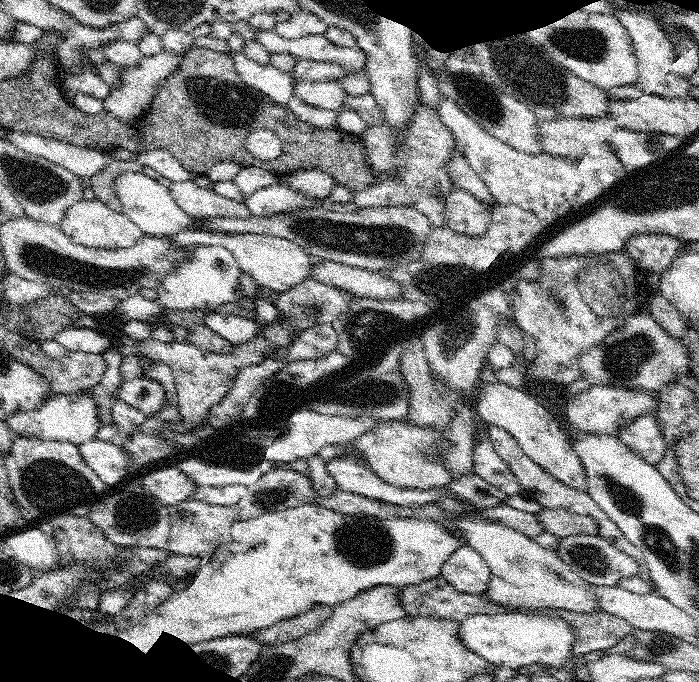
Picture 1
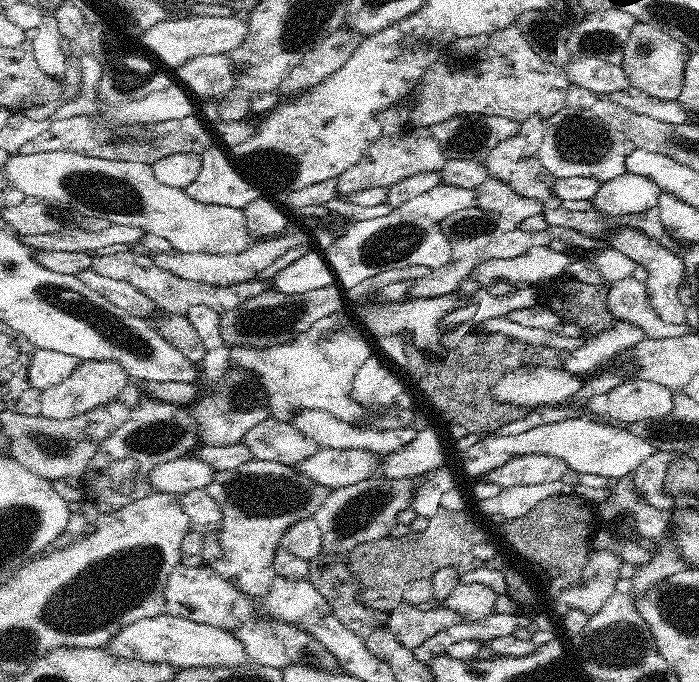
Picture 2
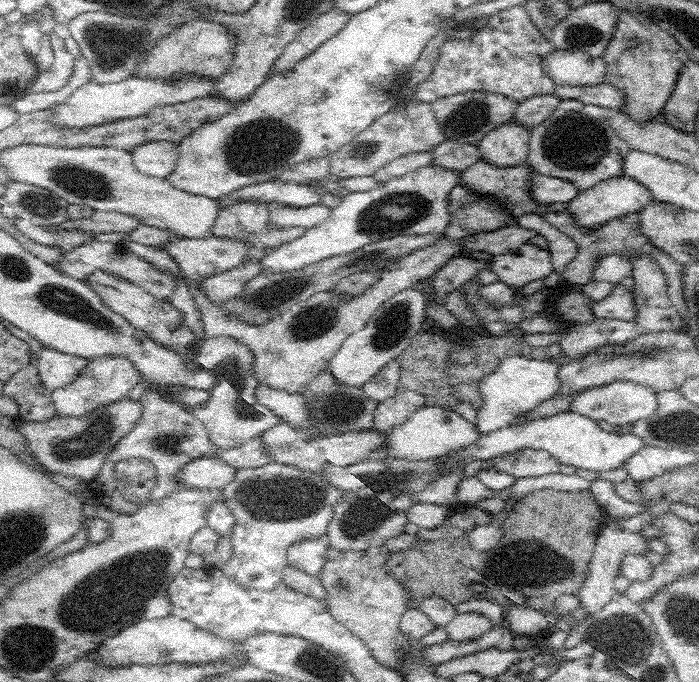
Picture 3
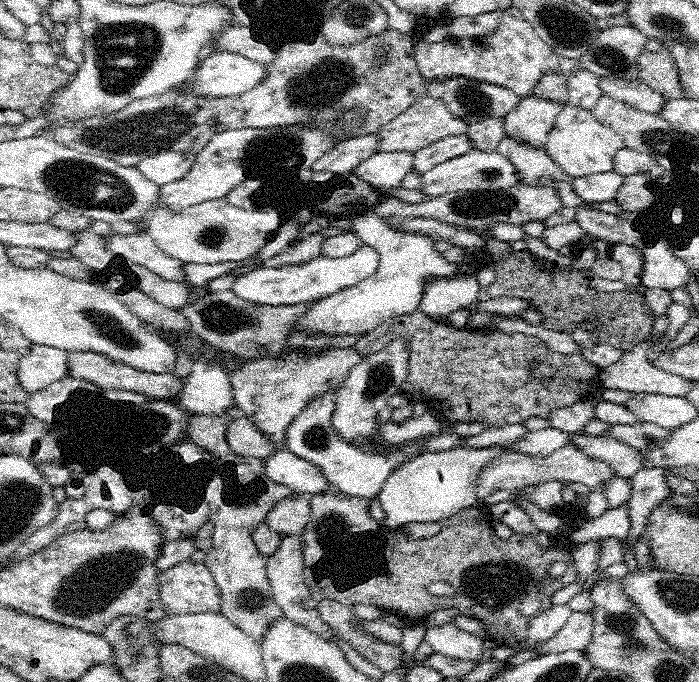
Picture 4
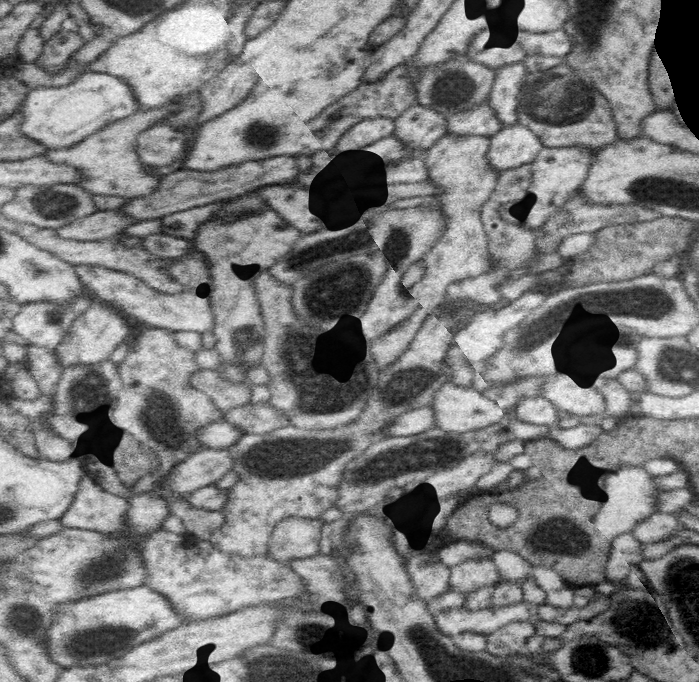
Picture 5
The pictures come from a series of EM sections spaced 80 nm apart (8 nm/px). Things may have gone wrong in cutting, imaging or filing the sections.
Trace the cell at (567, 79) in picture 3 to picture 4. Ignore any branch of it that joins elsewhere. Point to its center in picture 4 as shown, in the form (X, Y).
(637, 94)

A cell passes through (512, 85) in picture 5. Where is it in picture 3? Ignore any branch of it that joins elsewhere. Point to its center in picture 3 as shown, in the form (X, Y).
(532, 112)

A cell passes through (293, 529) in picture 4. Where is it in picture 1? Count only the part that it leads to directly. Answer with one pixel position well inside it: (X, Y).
(463, 212)

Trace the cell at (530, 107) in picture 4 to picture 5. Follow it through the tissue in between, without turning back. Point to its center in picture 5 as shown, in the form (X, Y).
(480, 121)

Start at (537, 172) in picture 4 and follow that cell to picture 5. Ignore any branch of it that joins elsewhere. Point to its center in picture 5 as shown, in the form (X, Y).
(293, 473)

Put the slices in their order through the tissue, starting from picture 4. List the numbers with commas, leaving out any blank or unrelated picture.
4, 2, 3, 1, 5

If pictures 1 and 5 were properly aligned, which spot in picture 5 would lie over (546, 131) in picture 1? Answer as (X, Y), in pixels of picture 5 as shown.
(244, 630)

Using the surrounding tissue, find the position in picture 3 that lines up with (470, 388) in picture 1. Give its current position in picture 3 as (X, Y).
(206, 324)

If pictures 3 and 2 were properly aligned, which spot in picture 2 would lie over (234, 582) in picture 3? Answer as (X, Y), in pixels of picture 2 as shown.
(227, 578)

